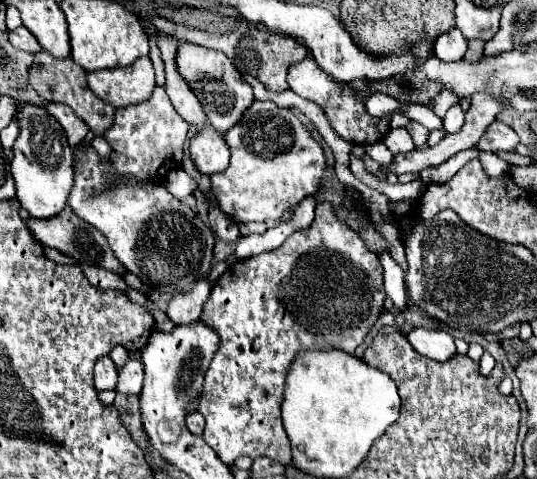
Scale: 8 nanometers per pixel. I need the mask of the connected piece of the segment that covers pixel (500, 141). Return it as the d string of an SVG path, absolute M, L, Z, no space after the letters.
M495 120L493 124L489 124L485 134L481 136L477 148L483 152L497 152L497 150L513 152L513 148L517 144L519 144L519 136L515 134L515 130L503 122Z

